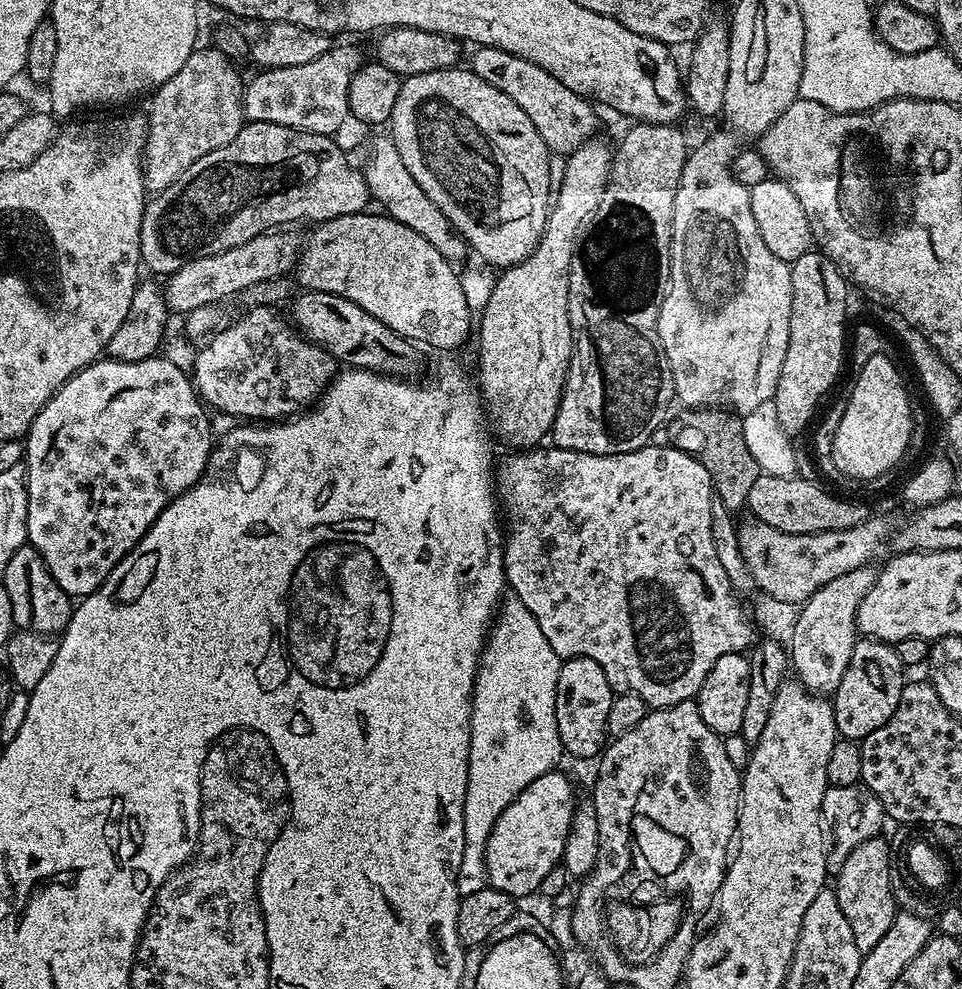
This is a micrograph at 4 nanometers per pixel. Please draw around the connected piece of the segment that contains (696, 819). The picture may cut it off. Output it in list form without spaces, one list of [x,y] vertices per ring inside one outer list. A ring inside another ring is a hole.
[[[695,699],[683,700],[669,708],[651,709],[644,715],[642,722],[638,722],[638,726],[634,726],[634,730],[615,737],[603,749],[598,763],[600,763],[600,769],[596,772],[596,785],[592,788],[590,799],[596,807],[600,836],[608,836],[608,824],[612,824],[612,828],[616,828],[616,824],[620,824],[620,820],[628,820],[628,812],[632,812],[632,808],[636,808],[636,812],[648,812],[648,816],[652,816],[652,820],[664,820],[664,824],[668,824],[668,828],[672,828],[672,832],[680,832],[680,836],[683,836],[683,841],[687,841],[687,846],[692,844],[692,856],[696,856],[696,868],[692,868],[692,884],[708,884],[708,880],[712,880],[712,888],[696,888],[696,896],[686,896],[687,911],[689,912],[690,910],[694,915],[700,916],[711,904],[713,907],[714,897],[720,891],[720,883],[724,881],[724,870],[730,863],[730,849],[738,836],[742,772],[741,769],[734,766],[734,762],[730,762],[730,758],[726,758],[723,739],[717,736],[714,730],[710,730],[710,726],[706,726],[706,722],[702,722],[702,714],[698,710]]]

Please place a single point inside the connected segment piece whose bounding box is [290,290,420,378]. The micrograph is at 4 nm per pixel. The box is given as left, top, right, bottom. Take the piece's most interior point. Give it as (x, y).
(355, 339)

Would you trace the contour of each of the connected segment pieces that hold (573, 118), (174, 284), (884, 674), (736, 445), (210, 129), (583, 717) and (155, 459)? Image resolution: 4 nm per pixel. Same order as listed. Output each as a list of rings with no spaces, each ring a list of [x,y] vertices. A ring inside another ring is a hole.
[[[477,47],[475,51],[470,61],[472,72],[478,74],[478,78],[483,78],[485,82],[490,82],[490,86],[498,86],[502,94],[510,94],[510,98],[514,98],[514,102],[518,102],[518,106],[526,110],[530,122],[534,122],[538,134],[542,134],[549,153],[571,154],[597,135],[595,112],[597,109],[593,101],[586,100],[583,96],[574,94],[574,90],[562,86],[562,82],[558,82],[554,74],[506,50]]]
[[[292,230],[264,232],[258,238],[250,238],[250,242],[234,246],[222,254],[210,254],[194,258],[194,262],[186,262],[186,266],[167,277],[162,288],[164,301],[173,313],[196,312],[215,300],[224,300],[235,292],[244,292],[247,288],[254,287],[255,284],[264,284],[283,272],[291,273],[301,251],[301,237],[296,237]]]
[[[871,638],[857,639],[854,654],[850,654],[850,666],[846,666],[846,674],[842,674],[842,682],[838,682],[838,690],[830,700],[837,733],[843,739],[857,742],[874,734],[874,730],[878,730],[878,726],[882,726],[891,718],[894,710],[898,710],[898,698],[902,698],[902,690],[906,683],[904,672],[906,672],[906,665],[898,658],[893,645]]]
[[[690,408],[681,411],[676,421],[667,425],[671,447],[690,454],[706,470],[712,479],[714,496],[721,500],[728,509],[743,509],[748,502],[750,486],[762,474],[758,462],[746,450],[746,438],[742,438],[742,419],[737,413],[719,408]]]
[[[213,46],[197,47],[195,52],[186,58],[182,70],[174,74],[158,89],[151,93],[152,105],[146,111],[148,122],[148,137],[144,143],[144,186],[149,193],[155,194],[166,190],[179,176],[186,174],[198,158],[206,158],[214,150],[226,146],[233,140],[244,127],[244,89],[246,87],[245,77],[240,77],[240,72],[227,54],[220,53]]]
[[[569,656],[560,665],[558,674],[558,694],[556,695],[556,717],[560,746],[565,753],[572,756],[601,755],[609,739],[606,718],[610,718],[610,706],[614,693],[602,666],[594,658]]]
[[[157,354],[138,362],[101,358],[88,364],[81,372],[74,373],[45,402],[44,409],[36,415],[34,422],[28,427],[22,461],[24,478],[28,481],[27,543],[38,552],[42,562],[48,567],[49,574],[53,576],[68,597],[88,596],[94,590],[98,590],[98,586],[102,586],[102,582],[114,570],[114,566],[118,566],[118,562],[122,562],[125,554],[147,534],[150,526],[156,521],[158,514],[162,514],[165,506],[174,498],[181,496],[186,489],[197,484],[201,474],[208,469],[208,455],[212,453],[213,447],[214,433],[209,413],[200,397],[196,395],[196,389],[192,387],[189,373],[178,370],[178,366],[174,366],[174,362],[165,360],[163,355]]]

